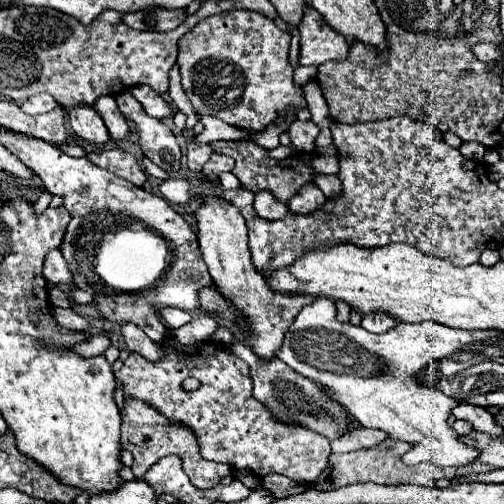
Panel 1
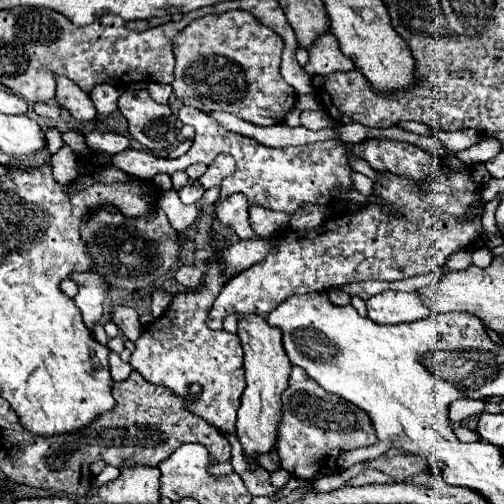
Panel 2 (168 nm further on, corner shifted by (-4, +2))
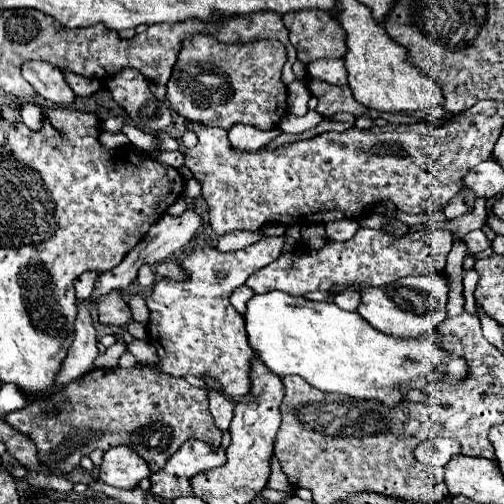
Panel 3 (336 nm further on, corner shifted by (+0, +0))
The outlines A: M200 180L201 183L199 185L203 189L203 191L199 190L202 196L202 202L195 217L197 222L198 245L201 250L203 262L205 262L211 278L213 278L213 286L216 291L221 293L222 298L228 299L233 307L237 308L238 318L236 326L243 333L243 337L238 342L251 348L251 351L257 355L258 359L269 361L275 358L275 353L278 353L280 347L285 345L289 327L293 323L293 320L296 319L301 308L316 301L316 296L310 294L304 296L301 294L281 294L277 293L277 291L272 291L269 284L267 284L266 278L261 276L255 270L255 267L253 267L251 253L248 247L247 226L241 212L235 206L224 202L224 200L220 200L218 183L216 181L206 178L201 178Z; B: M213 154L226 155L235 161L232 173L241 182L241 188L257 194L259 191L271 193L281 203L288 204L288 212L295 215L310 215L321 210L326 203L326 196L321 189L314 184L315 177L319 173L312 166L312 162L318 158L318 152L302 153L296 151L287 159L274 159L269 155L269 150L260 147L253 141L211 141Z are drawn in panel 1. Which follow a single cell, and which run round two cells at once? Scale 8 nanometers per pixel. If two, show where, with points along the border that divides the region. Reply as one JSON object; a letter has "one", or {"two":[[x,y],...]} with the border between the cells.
{"A":"one","B":{"two":[[313,184],[302,187],[288,203]]}}

